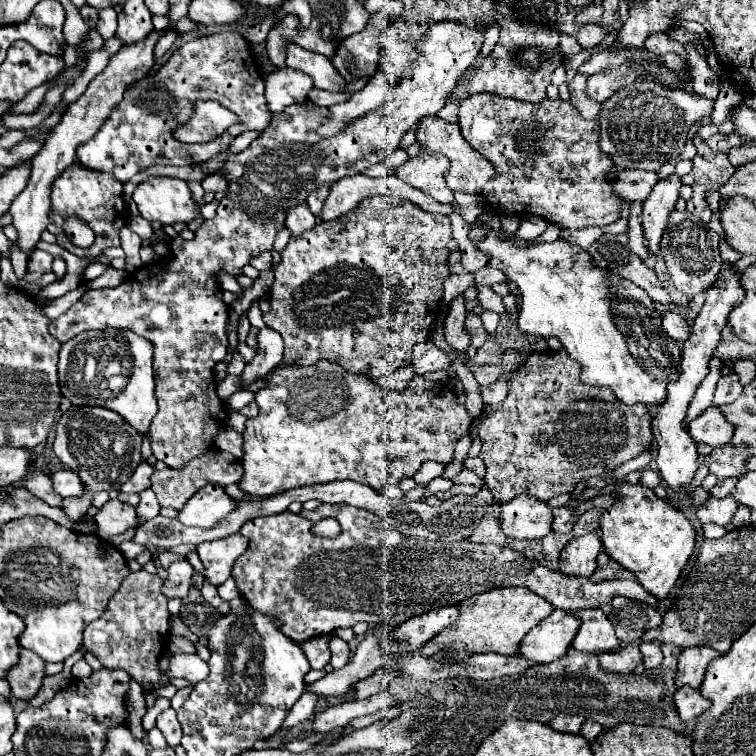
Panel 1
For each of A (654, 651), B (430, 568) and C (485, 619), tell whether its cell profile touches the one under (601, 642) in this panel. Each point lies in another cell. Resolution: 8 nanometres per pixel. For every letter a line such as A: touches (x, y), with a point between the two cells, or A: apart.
A: apart
B: touches (586, 608)
C: apart

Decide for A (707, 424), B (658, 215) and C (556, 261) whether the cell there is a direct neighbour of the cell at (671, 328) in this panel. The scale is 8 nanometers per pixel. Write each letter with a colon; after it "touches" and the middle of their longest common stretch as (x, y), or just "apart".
A: apart
B: apart
C: touches (667, 333)

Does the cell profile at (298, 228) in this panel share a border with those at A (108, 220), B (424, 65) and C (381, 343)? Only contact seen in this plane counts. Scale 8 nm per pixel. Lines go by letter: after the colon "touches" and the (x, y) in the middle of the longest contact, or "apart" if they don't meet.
A: apart
B: touches (292, 207)
C: touches (306, 231)

